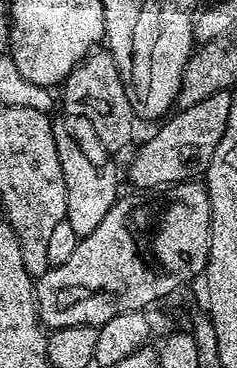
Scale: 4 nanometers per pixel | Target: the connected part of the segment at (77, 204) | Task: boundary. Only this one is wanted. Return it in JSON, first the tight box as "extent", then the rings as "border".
{"extent":[53,124,121,239],"border":[[[60,124],[53,125],[54,140],[58,148],[58,160],[62,164],[62,180],[66,180],[66,221],[74,228],[77,239],[86,237],[102,220],[106,220],[106,212],[121,197],[120,178],[108,166],[99,166],[82,147],[76,138]]]}

